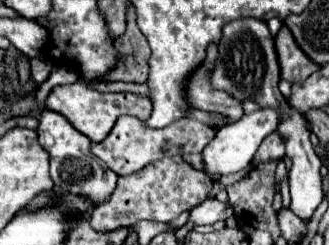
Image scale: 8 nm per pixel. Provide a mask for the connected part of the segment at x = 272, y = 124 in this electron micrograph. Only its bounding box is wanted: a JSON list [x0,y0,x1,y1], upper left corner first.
[201,110,279,178]

